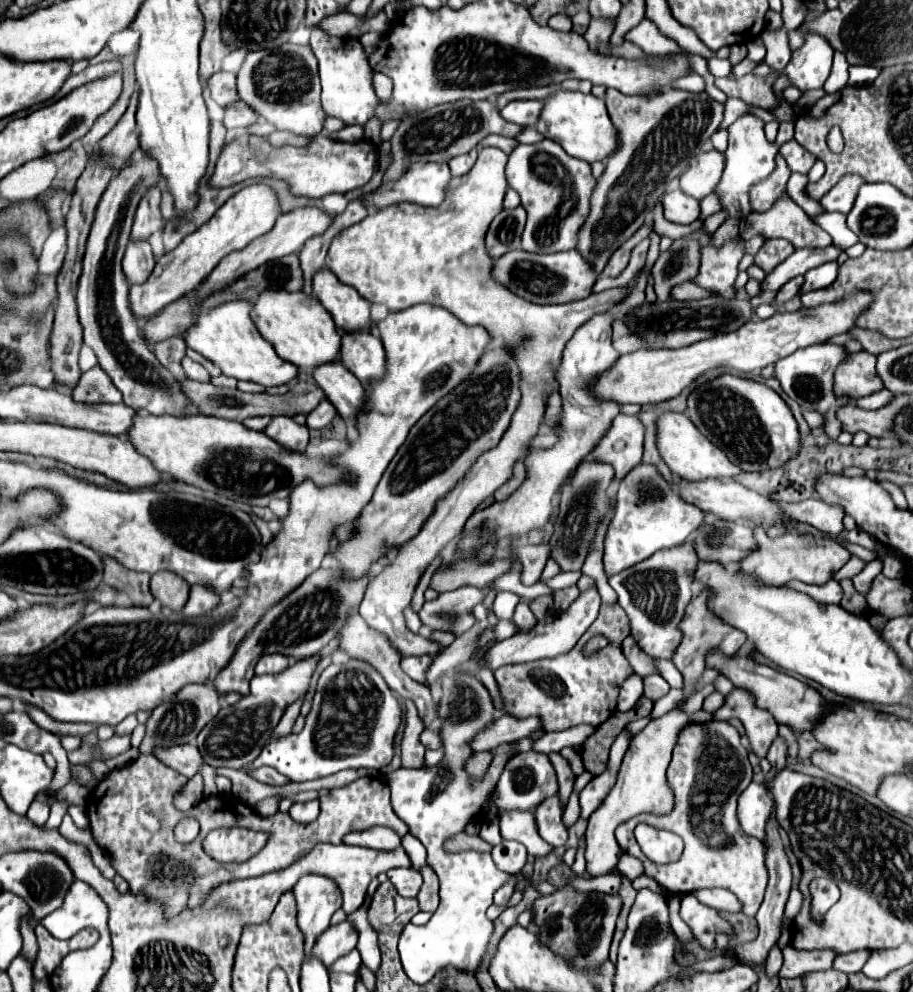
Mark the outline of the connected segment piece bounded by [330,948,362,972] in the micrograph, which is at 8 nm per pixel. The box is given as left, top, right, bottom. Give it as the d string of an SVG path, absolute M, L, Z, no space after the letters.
M354 948L352 952L348 952L348 956L342 956L340 960L336 960L336 964L330 966L330 970L340 970L340 972L356 972L360 968L362 960L360 960L360 952Z

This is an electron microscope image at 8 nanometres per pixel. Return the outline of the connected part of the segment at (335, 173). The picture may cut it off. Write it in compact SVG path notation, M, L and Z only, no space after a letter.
M320 132L310 140L308 146L274 148L262 136L242 134L224 146L216 164L216 172L212 176L212 186L224 188L246 178L280 178L286 180L292 192L298 196L322 198L332 192L344 194L348 190L364 186L374 176L376 162L378 148L368 140L360 140L354 144L334 142L324 132Z

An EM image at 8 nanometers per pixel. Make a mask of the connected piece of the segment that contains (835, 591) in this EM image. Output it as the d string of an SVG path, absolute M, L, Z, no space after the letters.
M790 580L784 586L792 588L796 592L804 592L804 594L808 594L810 598L814 598L820 604L838 604L840 598L842 598L842 588L834 580L828 580L824 586L810 586L810 584L804 584L800 580Z

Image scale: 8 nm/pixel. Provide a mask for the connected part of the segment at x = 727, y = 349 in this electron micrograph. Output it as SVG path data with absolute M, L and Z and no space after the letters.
M858 292L836 304L822 304L818 308L800 308L798 312L776 312L768 320L746 322L734 332L718 334L692 346L678 350L636 350L632 354L620 356L620 360L604 374L598 376L592 388L596 396L604 400L616 400L620 404L656 404L676 398L684 388L688 388L696 378L714 368L730 368L736 372L762 370L764 366L776 364L784 356L796 352L798 348L822 344L830 336L844 334L854 328L854 320L870 304L872 296L868 292Z

